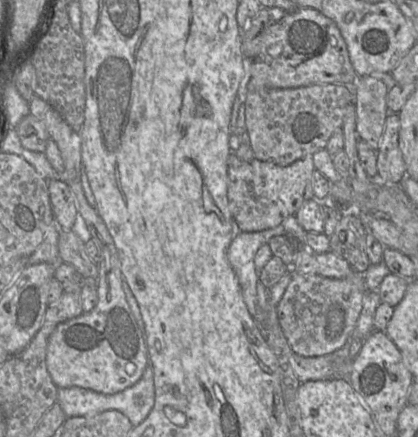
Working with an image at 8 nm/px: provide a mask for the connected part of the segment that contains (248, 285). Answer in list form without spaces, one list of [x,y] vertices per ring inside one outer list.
[[[282,225],[257,232],[238,232],[227,250],[227,258],[238,278],[244,301],[257,328],[265,339],[267,337],[267,318],[269,312],[259,305],[257,284],[259,282],[254,259],[258,249],[278,235],[285,235]]]

